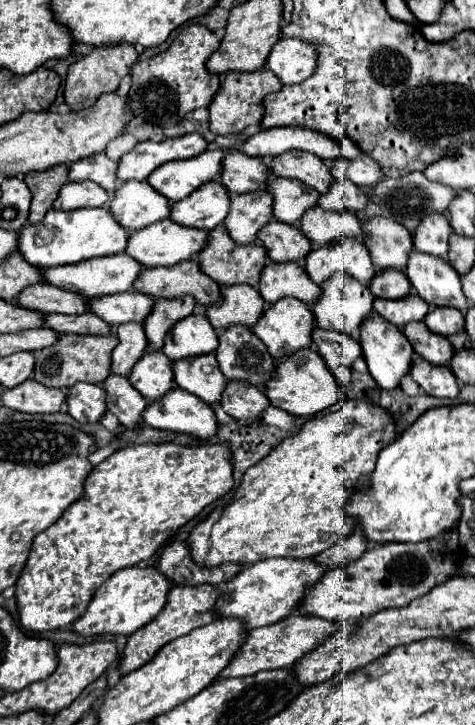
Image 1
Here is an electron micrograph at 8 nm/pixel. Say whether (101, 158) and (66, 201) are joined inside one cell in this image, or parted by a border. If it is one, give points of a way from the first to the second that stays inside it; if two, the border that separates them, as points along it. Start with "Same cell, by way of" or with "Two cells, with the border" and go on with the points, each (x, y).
Two cells, with the border (68, 182), (94, 181), (111, 195)

